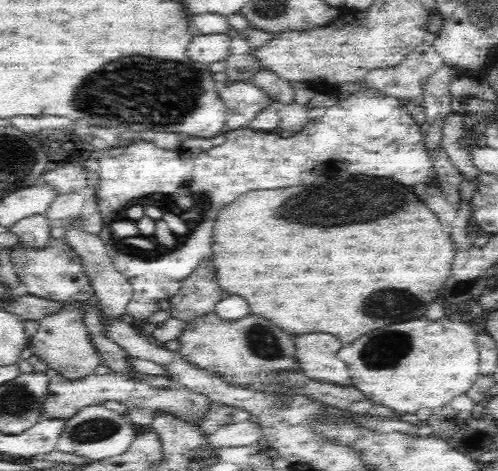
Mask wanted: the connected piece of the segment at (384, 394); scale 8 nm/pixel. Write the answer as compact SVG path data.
M448 316L436 323L427 318L408 320L360 336L343 345L337 357L348 367L352 386L374 404L399 414L416 414L420 408L434 411L468 392L476 382L479 375L479 331L478 326L453 321Z

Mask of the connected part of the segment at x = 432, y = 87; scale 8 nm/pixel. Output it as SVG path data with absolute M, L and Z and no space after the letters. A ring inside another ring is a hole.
M442 63L436 72L433 72L423 86L423 101L425 108L426 124L444 120L451 114L451 95L448 85L458 74L452 71L452 67Z

